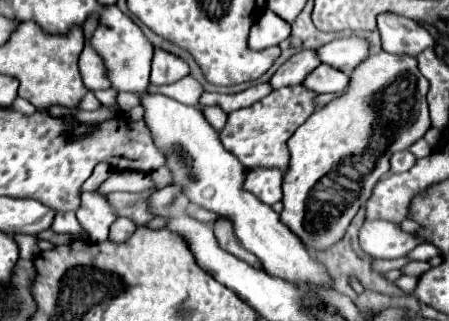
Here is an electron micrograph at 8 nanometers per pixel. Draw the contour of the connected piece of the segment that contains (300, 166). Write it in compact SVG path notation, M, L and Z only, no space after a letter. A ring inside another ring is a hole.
M381 52L369 56L361 62L361 66L357 66L357 70L351 72L345 96L311 114L307 122L295 130L289 140L291 162L283 178L285 208L281 212L281 222L285 222L305 242L305 246L309 246L309 250L325 250L339 242L359 206L367 202L377 180L389 172L389 154L407 150L429 130L429 106L425 100L427 90L429 82L419 72L417 58ZM387 104L391 110L385 110L385 130L391 130L391 136L387 138L389 144L385 152L375 160L373 170L363 176L355 176L355 180L341 174L337 176L339 164L345 158L361 156L369 150L373 130L379 126L379 112ZM327 174L331 174L329 182L319 182Z

